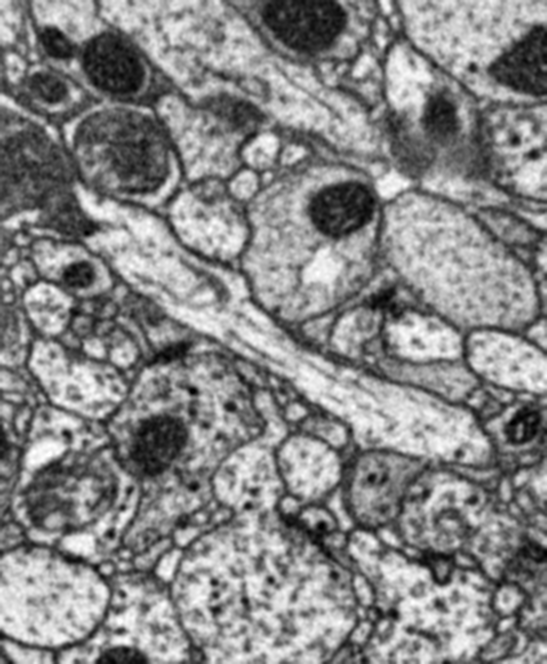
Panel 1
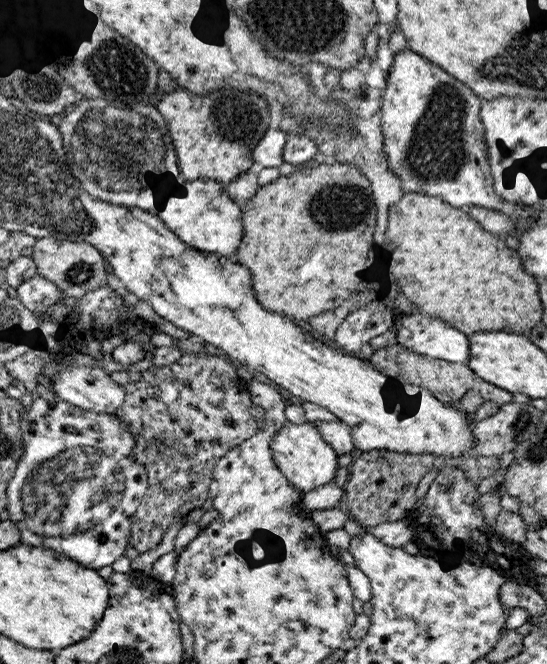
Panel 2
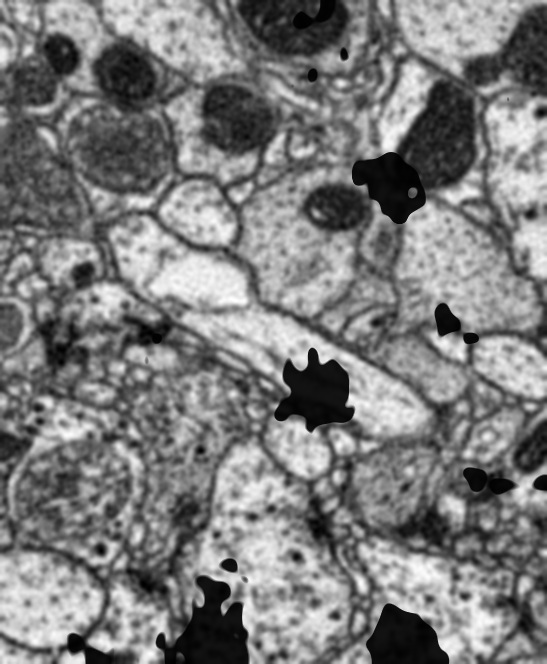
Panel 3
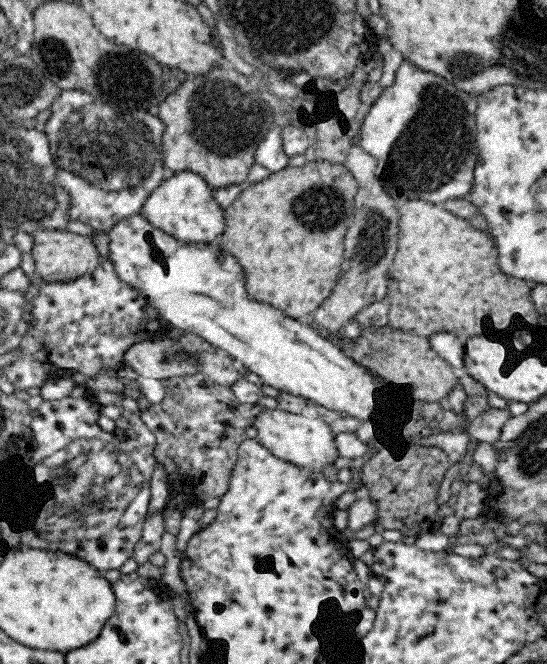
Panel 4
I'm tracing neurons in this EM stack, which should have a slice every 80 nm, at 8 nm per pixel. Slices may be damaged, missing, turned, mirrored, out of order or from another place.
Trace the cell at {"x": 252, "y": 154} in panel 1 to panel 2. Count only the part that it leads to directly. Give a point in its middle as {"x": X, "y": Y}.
{"x": 267, "y": 153}

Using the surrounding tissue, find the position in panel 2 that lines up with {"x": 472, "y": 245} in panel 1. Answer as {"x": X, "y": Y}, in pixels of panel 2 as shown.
{"x": 472, "y": 245}

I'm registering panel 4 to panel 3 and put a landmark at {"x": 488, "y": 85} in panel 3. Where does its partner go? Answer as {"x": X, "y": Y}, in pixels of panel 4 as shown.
{"x": 479, "y": 84}

